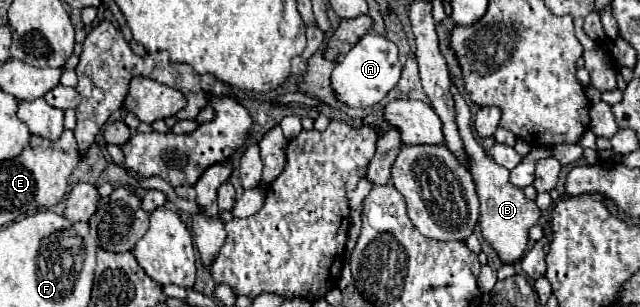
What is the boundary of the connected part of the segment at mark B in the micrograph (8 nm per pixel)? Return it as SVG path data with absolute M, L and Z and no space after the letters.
M452 82L452 86L450 86L450 92L452 92L452 98L454 98L454 110L456 110L456 126L458 126L458 132L460 132L460 138L462 138L462 142L464 142L464 152L466 152L466 156L468 156L468 164L470 164L470 174L472 174L472 178L474 178L474 184L476 184L476 194L478 194L478 198L480 198L480 228L482 228L482 236L486 238L486 242L496 250L496 254L500 256L500 260L504 262L504 264L514 264L514 262L520 262L522 258L524 258L524 252L526 252L526 246L528 246L528 230L532 228L532 226L536 226L538 224L538 220L540 220L540 208L536 206L536 202L534 200L528 200L526 196L524 196L524 192L522 192L522 188L514 188L514 184L510 184L510 178L508 178L508 170L506 168L502 168L502 166L498 166L488 154L486 154L486 150L484 150L484 146L474 138L474 134L472 134L472 122L470 122L470 108L468 108L468 104L466 104L466 100L464 100L464 96L458 92L458 88L454 86L454 82Z

